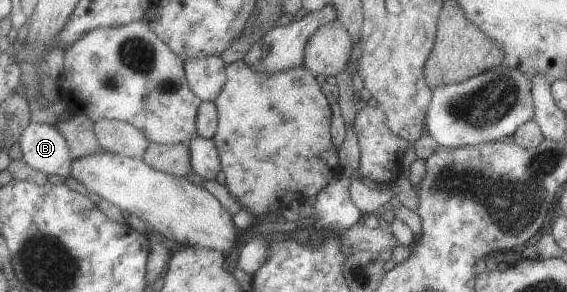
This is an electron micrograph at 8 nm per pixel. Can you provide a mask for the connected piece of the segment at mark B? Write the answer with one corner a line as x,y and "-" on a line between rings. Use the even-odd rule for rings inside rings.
32,122
24,130
19,146
23,159
34,169
64,179
72,176
70,144
56,125

